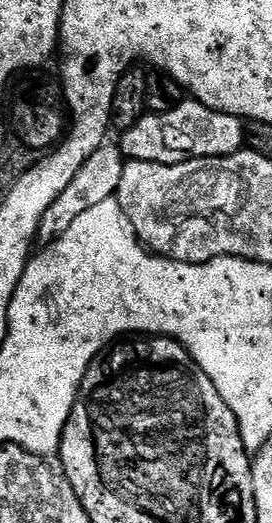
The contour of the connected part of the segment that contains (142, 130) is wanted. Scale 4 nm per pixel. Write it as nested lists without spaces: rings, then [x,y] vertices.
[[[185,99],[171,111],[141,117],[135,127],[120,134],[119,148],[121,156],[128,160],[147,163],[158,161],[164,165],[178,165],[204,157],[226,157],[240,153],[246,144],[244,127],[240,117],[232,117],[192,99]]]

